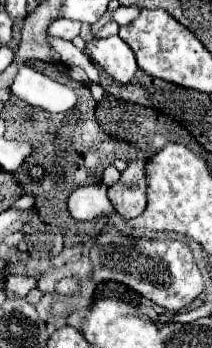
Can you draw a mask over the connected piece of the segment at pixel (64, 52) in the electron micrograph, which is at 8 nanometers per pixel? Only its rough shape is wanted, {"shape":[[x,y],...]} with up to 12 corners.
{"shape":[[49,36],[62,62],[81,66],[99,84],[99,70],[80,49],[61,38]]}

